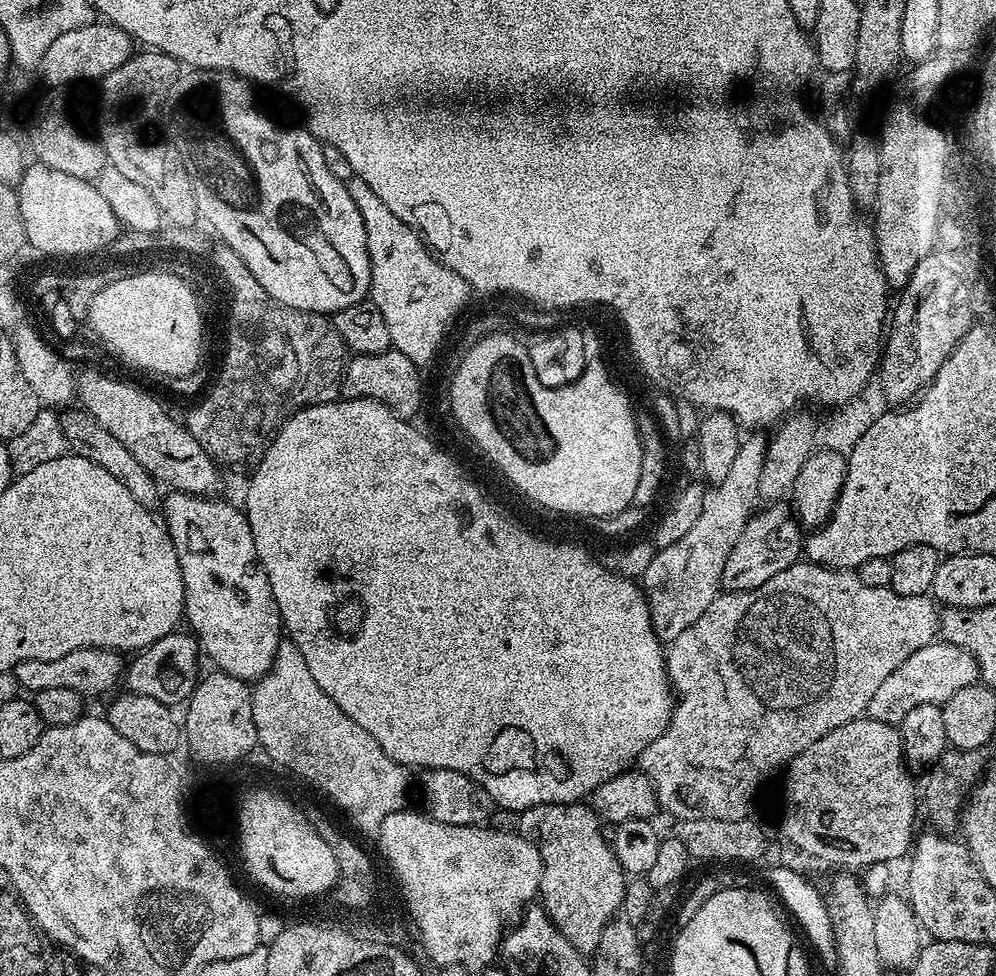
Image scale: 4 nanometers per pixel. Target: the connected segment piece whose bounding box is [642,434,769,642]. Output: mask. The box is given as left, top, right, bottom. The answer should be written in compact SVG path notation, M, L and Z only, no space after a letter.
M760 434L745 435L726 478L705 491L702 514L698 514L694 526L690 526L678 542L670 542L670 546L654 552L653 560L642 577L642 591L650 610L652 629L660 641L670 642L678 638L686 626L694 626L694 622L698 622L706 612L706 606L720 595L722 566L726 566L726 558L730 558L738 534L742 534L746 522L752 517L752 503L758 500L758 480L768 443Z

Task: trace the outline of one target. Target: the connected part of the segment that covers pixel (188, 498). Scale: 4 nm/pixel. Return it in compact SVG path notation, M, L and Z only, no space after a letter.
M177 490L167 494L169 496L165 495L162 500L162 516L182 570L187 627L194 633L201 653L207 659L209 656L219 671L236 676L239 680L255 682L272 666L282 639L282 621L270 590L268 575L264 572L263 564L256 559L254 534L248 517L237 505L236 509L224 500L212 500L216 498L211 495L194 496L190 492Z

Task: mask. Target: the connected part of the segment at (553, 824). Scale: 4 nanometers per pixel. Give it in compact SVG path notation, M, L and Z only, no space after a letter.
M587 803L575 804L535 804L519 813L519 835L525 836L542 854L542 878L540 879L539 903L548 911L555 928L581 954L596 951L602 938L602 930L621 911L626 873L612 852L612 846L602 821Z

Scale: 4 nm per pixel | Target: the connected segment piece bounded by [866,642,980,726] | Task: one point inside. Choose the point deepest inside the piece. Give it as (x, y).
(933, 675)

